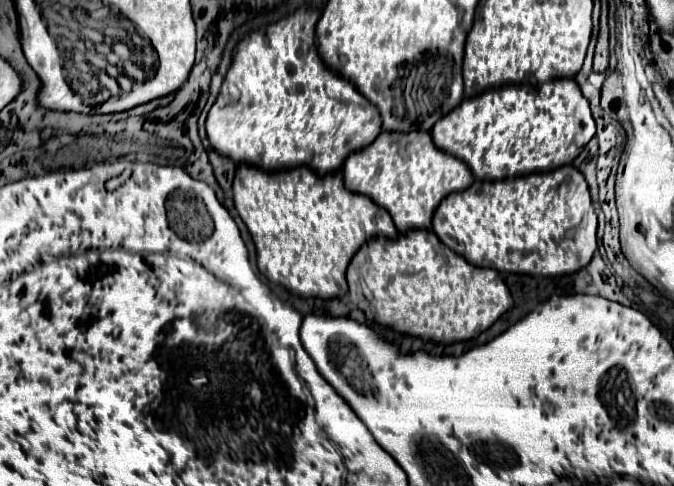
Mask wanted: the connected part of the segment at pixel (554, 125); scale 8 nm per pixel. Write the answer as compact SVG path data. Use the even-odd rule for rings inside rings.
M554 79L542 85L502 85L478 97L462 99L434 129L434 143L462 159L476 179L498 181L536 171L552 171L572 163L594 137L596 125L588 99L574 79Z

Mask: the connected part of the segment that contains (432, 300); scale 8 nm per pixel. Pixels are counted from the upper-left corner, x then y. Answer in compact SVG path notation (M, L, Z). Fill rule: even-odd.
M410 229L398 237L372 237L356 251L348 271L348 295L368 319L408 335L454 343L486 331L512 305L504 277L496 269L470 265L448 249L432 229ZM364 285L368 295L364 295Z

